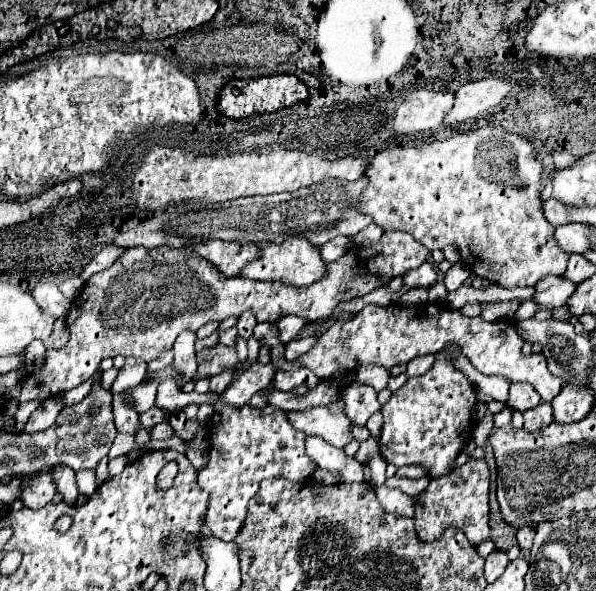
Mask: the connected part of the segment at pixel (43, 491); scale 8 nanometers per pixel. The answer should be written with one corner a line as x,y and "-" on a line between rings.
42,474
42,478
38,478
38,482
34,482
34,486
30,486
30,490
22,492
22,500
24,500
24,506
38,510
38,508
46,506
54,494
56,494
56,486
52,484
52,476

